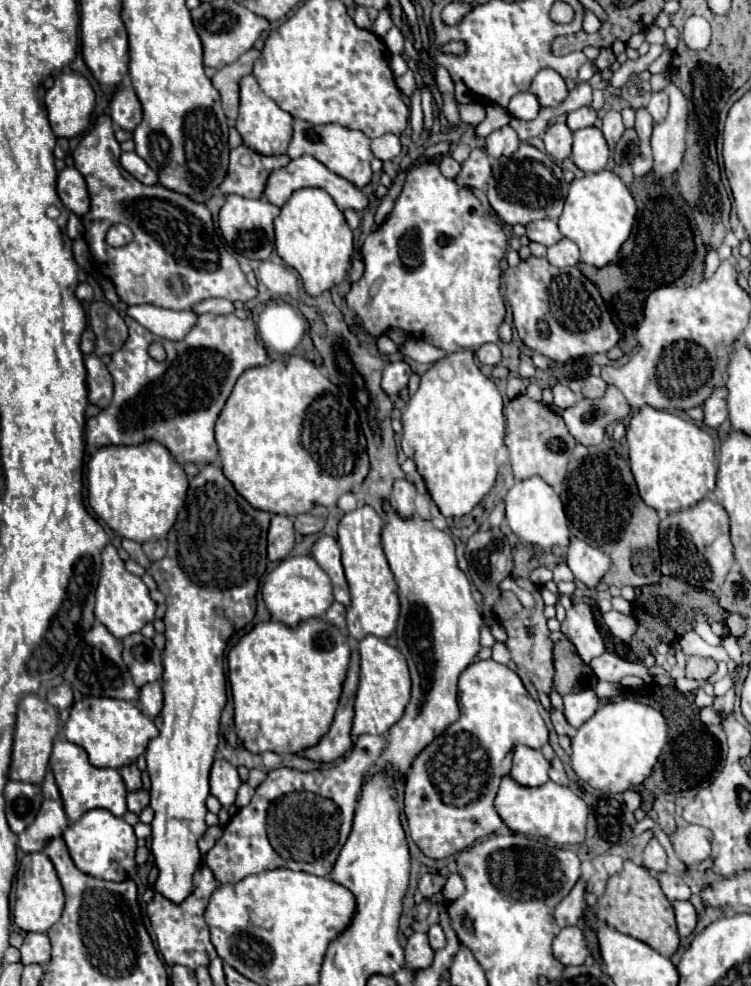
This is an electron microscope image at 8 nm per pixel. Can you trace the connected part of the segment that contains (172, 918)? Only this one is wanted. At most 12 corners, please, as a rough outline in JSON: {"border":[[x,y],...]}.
{"border":[[205,865],[175,905],[155,893],[147,917],[167,965],[217,957],[203,911],[217,889]]}

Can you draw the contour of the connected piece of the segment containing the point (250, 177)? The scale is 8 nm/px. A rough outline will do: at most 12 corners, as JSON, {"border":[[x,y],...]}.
{"border":[[247,145],[231,149],[227,195],[259,199],[269,169]]}

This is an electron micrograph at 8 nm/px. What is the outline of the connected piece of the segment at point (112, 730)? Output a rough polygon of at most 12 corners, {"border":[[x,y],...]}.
{"border":[[133,701],[73,703],[67,741],[121,769],[159,731]]}

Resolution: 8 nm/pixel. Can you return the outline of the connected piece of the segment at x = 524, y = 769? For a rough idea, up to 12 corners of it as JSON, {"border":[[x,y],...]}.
{"border":[[525,745],[515,747],[511,779],[523,787],[549,781],[549,761]]}

